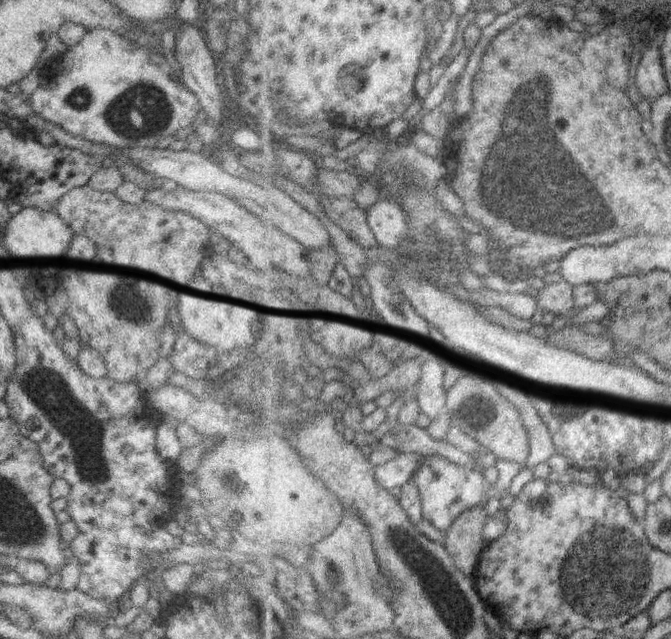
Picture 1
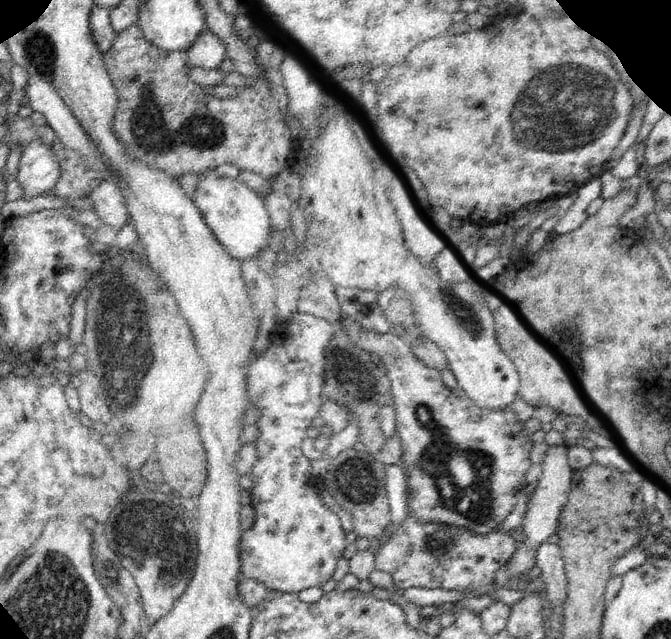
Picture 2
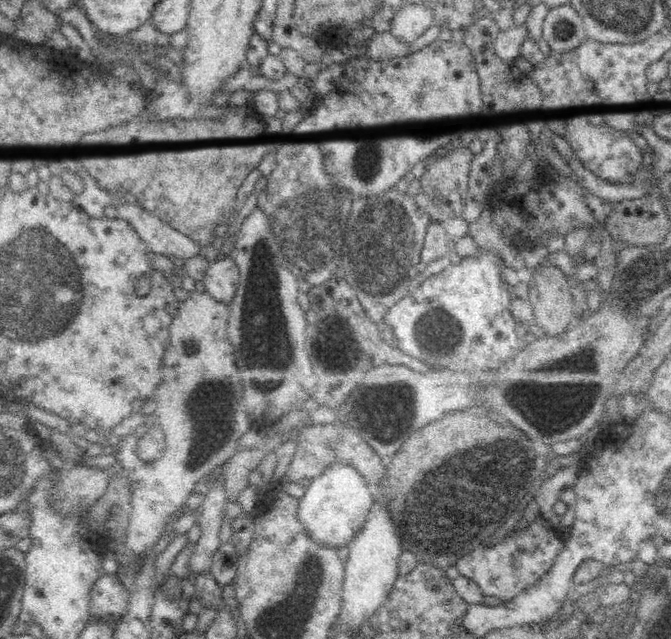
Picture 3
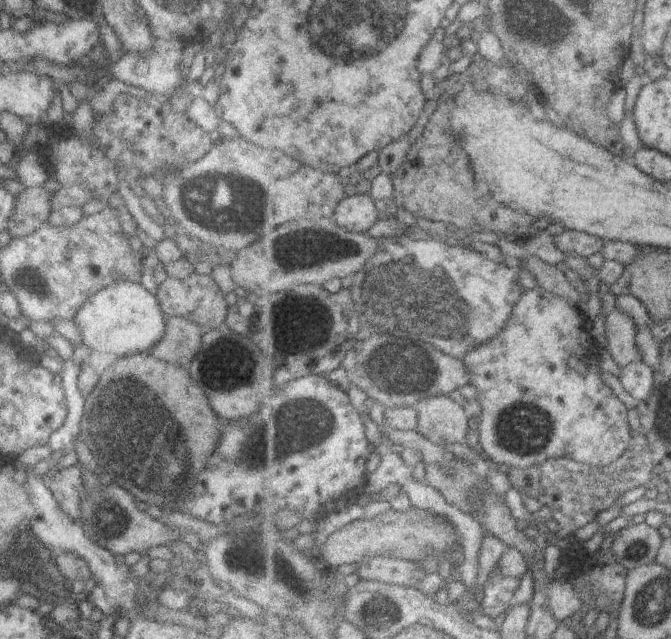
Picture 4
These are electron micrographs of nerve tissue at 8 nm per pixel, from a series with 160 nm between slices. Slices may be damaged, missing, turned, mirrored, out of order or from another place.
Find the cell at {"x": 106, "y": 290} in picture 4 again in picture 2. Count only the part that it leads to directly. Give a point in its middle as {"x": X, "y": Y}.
{"x": 236, "y": 216}

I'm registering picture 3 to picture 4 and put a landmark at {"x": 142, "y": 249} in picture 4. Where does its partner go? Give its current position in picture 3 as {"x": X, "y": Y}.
{"x": 263, "y": 504}

